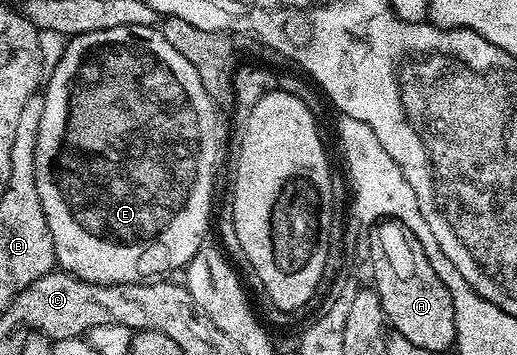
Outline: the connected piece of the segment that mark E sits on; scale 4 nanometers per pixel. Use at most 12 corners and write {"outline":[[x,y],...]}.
{"outline":[[157,27],[80,34],[44,84],[57,267],[185,269],[218,116]]}

